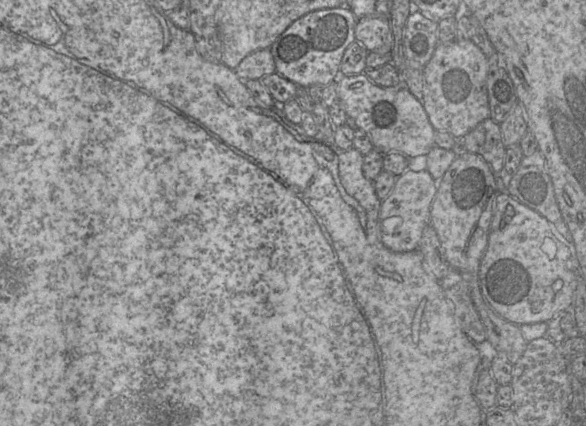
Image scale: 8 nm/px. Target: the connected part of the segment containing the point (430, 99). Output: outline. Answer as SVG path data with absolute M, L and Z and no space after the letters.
M472 40L440 44L423 68L423 107L436 131L444 131L459 139L489 118L486 77L487 57Z

